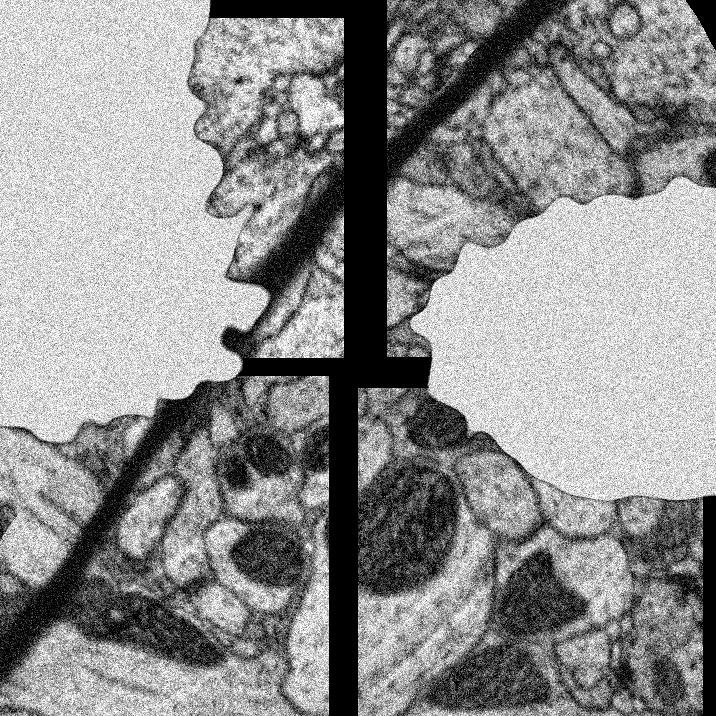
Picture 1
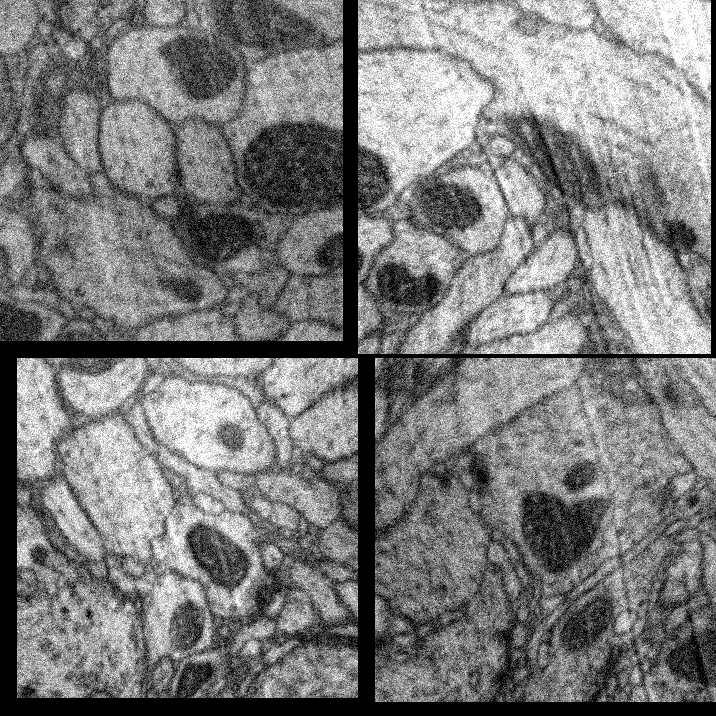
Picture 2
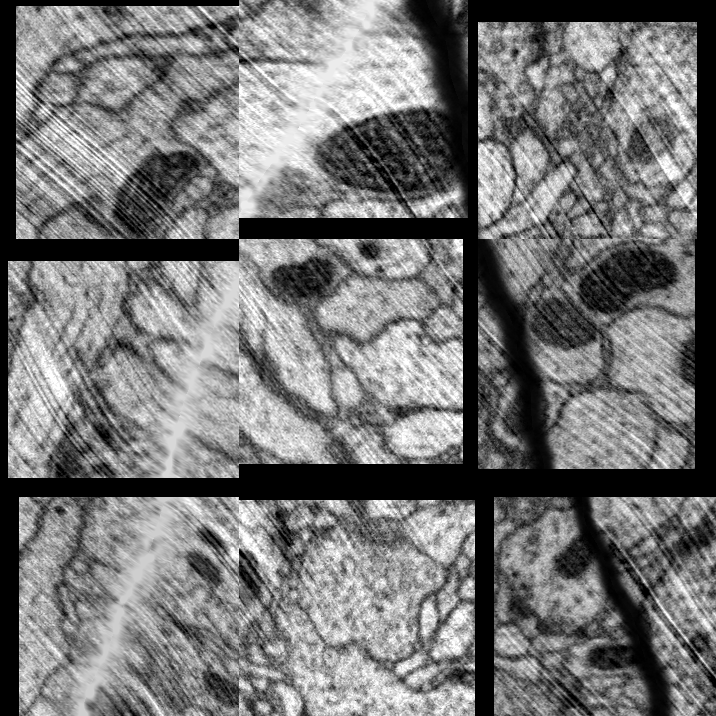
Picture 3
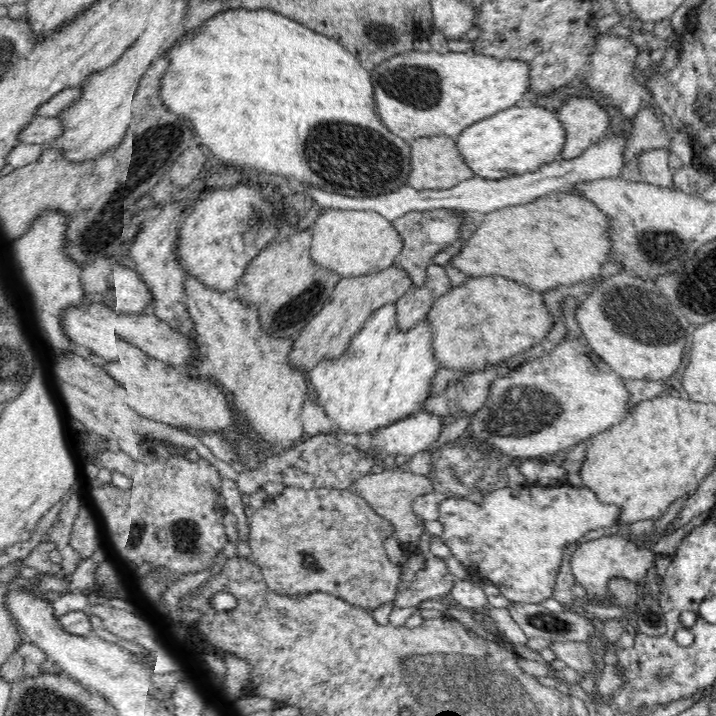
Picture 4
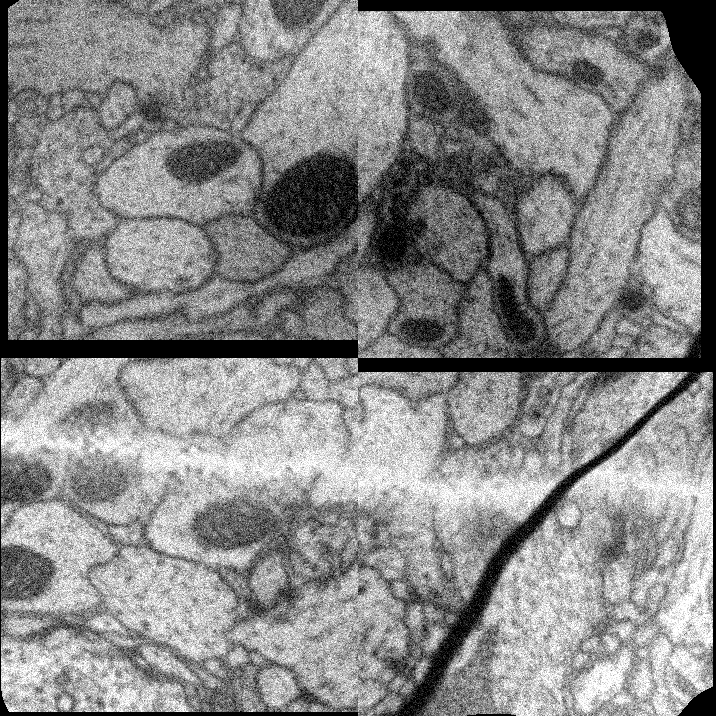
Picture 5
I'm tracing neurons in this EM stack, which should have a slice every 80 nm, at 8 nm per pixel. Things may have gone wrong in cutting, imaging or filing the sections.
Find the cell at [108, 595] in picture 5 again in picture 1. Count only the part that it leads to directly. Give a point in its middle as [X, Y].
[553, 148]

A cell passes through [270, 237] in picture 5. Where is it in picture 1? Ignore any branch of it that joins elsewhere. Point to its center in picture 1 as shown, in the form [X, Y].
[498, 489]

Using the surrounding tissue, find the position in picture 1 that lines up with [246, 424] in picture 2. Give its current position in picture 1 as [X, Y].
[410, 228]

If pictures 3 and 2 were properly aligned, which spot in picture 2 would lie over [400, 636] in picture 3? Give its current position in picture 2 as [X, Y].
[399, 604]

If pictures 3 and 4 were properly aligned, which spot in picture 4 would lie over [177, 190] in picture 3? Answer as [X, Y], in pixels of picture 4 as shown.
[158, 166]

